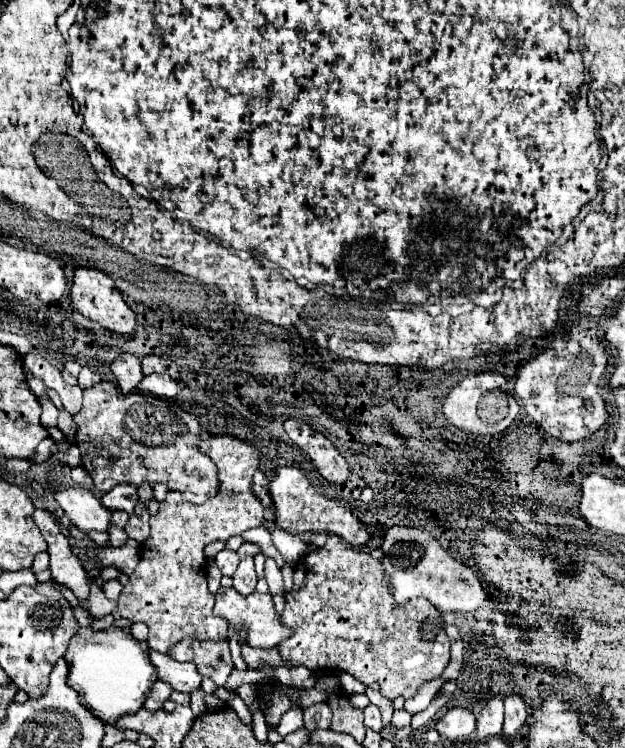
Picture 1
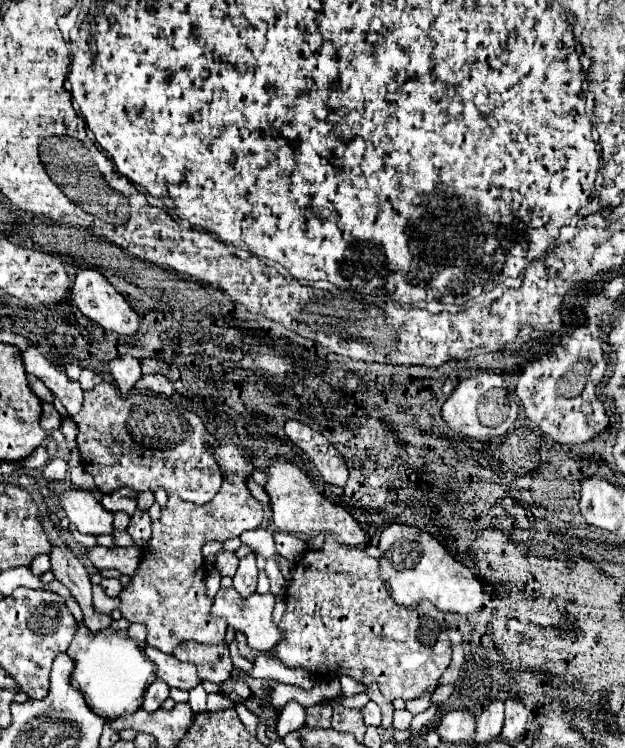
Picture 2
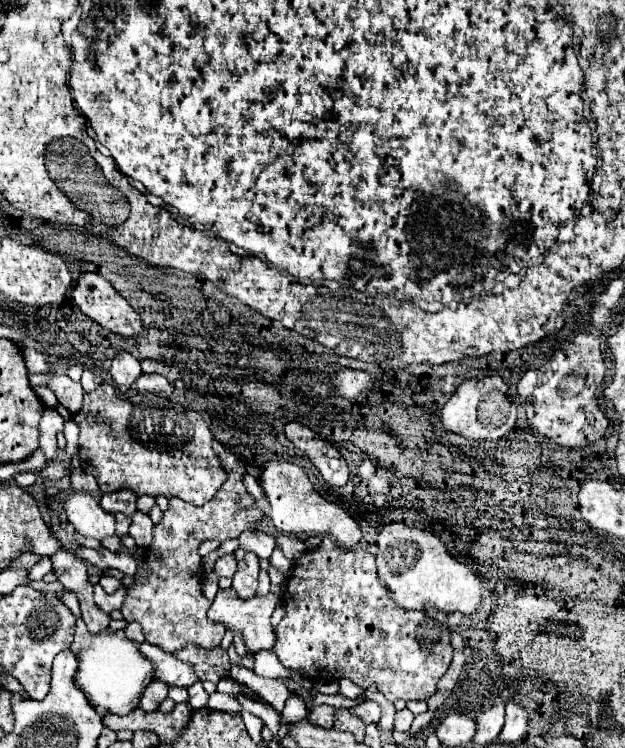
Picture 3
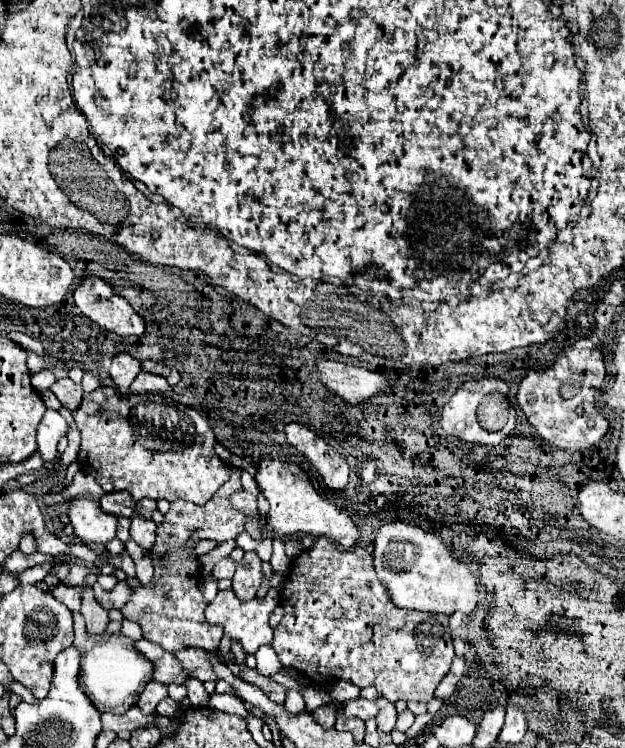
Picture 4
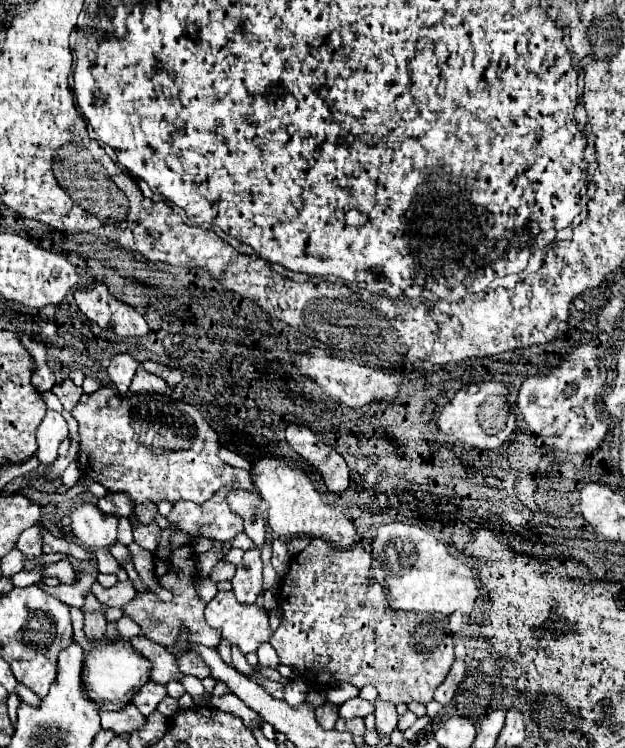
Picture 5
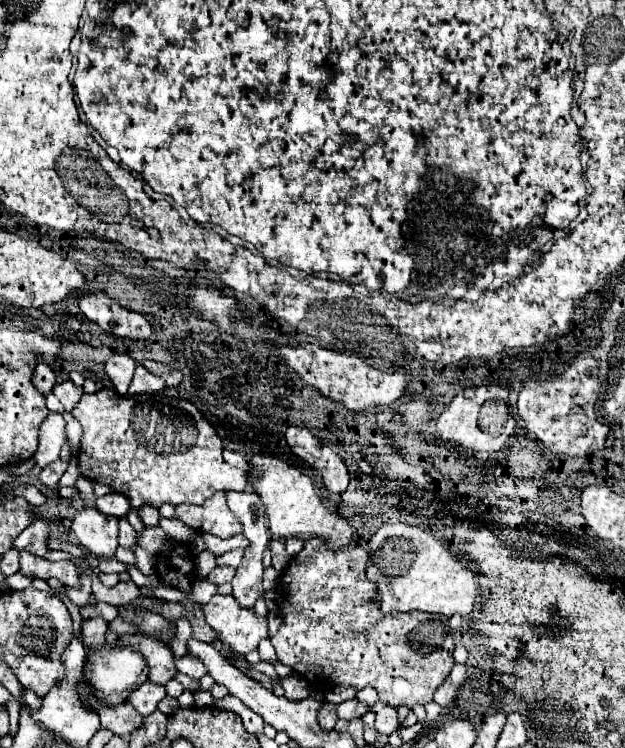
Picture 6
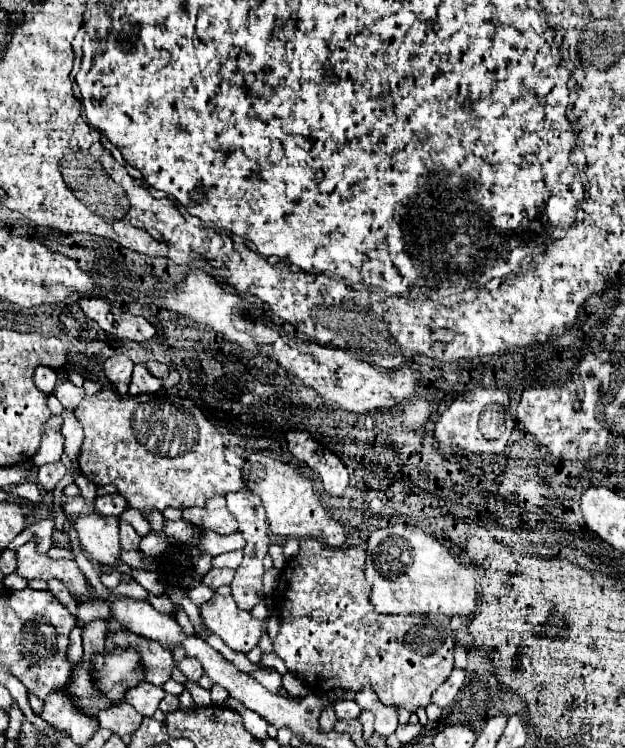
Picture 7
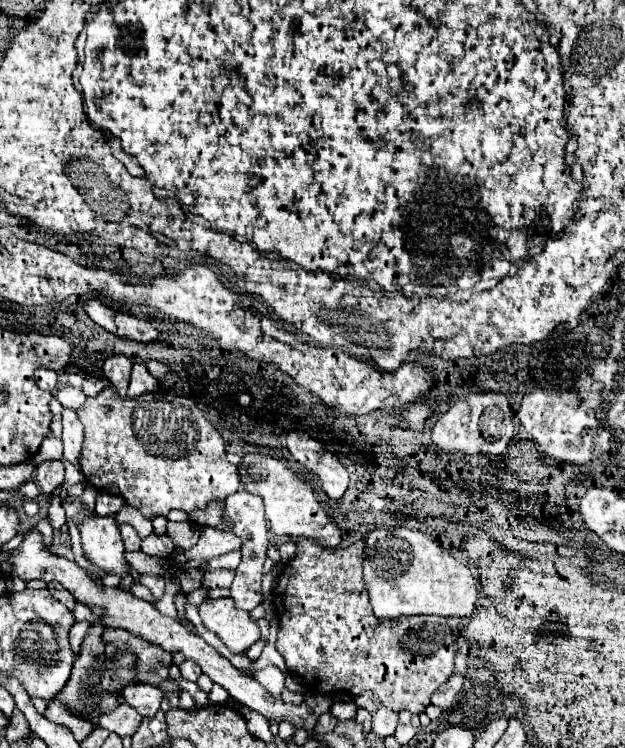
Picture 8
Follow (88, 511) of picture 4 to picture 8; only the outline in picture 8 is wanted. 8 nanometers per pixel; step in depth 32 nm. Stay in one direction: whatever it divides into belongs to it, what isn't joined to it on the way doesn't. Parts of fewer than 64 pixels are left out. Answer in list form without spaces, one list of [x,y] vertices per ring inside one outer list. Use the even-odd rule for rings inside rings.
[[[86,516],[80,524],[82,550],[106,574],[126,576],[130,566],[124,560],[124,544],[114,516]]]

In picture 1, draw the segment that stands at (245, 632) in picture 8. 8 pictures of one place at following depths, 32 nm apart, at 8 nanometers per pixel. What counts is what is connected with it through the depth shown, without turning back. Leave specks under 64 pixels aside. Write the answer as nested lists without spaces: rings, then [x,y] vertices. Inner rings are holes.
[[[220,588],[216,592],[214,612],[218,616],[224,616],[232,626],[238,626],[238,624],[248,626],[248,644],[254,646],[254,648],[274,648],[286,636],[290,636],[290,630],[286,630],[286,626],[282,626],[278,614],[276,614],[276,608],[274,608],[270,594],[252,592],[250,596],[242,596],[234,588]]]

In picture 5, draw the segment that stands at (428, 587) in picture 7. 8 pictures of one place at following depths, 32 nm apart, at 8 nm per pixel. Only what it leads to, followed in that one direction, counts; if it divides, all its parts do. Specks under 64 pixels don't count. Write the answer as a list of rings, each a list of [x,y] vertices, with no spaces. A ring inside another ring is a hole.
[[[380,524],[372,542],[372,570],[382,588],[386,582],[392,608],[440,612],[446,616],[456,610],[462,614],[478,610],[478,576],[462,560],[454,560],[438,536],[430,536],[426,528],[414,528],[414,524]]]

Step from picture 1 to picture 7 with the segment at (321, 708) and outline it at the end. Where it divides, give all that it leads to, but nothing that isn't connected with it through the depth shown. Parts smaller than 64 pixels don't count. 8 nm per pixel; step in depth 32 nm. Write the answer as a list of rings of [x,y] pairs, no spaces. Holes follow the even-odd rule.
[[[334,704],[332,706],[326,706],[322,712],[320,712],[320,718],[318,718],[318,722],[320,722],[320,730],[322,732],[330,732],[330,730],[334,730],[334,724],[336,724],[336,714],[334,714]]]

